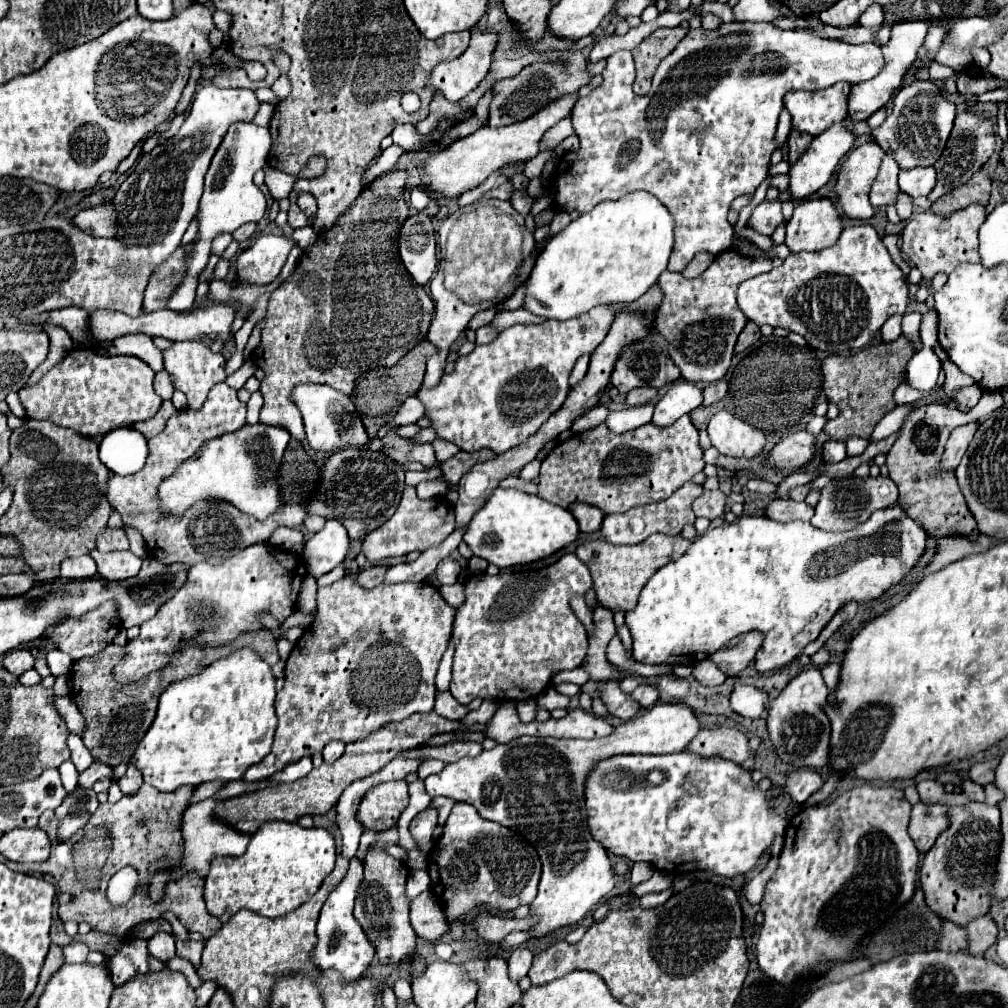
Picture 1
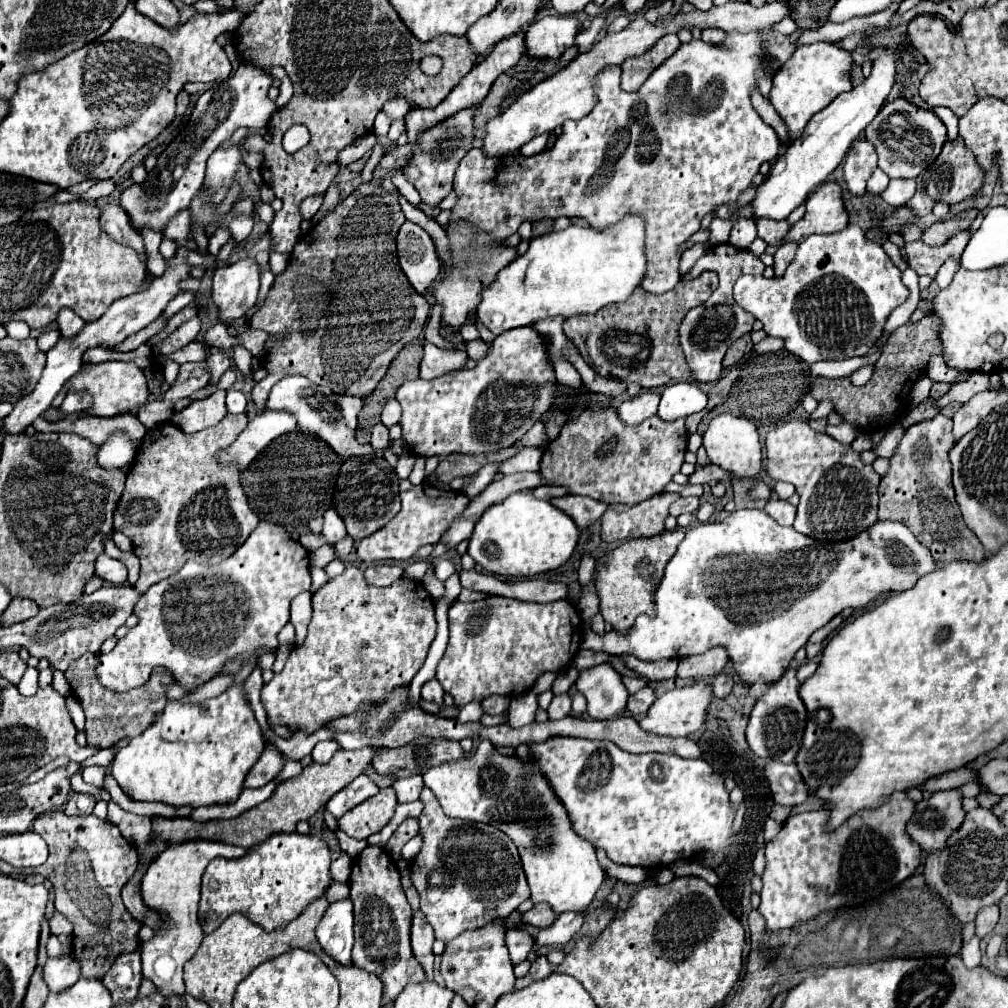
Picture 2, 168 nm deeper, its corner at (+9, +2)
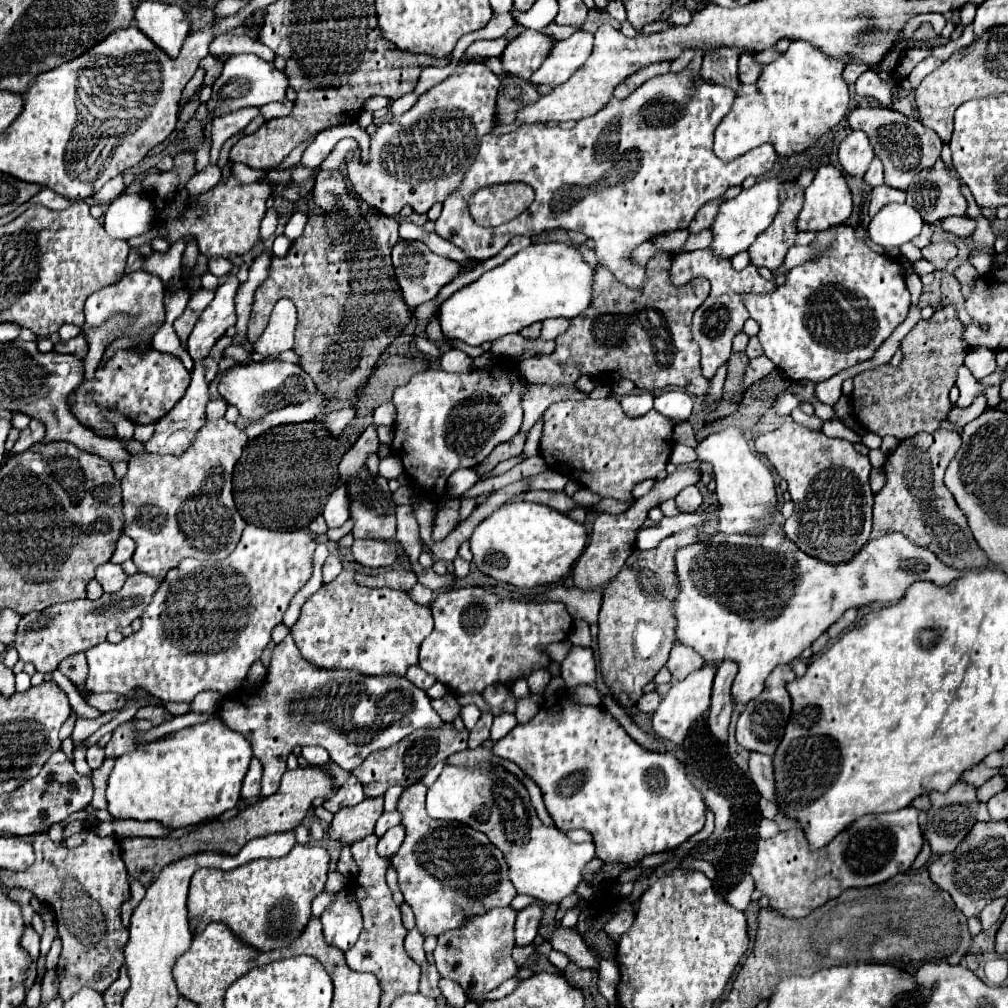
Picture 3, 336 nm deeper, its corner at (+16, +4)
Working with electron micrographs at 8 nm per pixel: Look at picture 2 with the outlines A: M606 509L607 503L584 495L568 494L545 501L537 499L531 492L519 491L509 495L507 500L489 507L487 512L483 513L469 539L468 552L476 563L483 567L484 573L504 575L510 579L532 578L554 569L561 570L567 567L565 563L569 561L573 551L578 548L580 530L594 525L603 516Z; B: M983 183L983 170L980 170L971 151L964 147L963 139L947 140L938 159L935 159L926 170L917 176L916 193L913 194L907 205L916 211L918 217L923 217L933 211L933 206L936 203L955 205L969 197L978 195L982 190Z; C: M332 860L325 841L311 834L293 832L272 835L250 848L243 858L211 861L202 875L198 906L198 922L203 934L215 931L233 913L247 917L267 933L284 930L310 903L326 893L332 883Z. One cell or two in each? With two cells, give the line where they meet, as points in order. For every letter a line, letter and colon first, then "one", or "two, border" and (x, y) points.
A: two, border (549, 502), (562, 510), (580, 529)
B: one
C: one

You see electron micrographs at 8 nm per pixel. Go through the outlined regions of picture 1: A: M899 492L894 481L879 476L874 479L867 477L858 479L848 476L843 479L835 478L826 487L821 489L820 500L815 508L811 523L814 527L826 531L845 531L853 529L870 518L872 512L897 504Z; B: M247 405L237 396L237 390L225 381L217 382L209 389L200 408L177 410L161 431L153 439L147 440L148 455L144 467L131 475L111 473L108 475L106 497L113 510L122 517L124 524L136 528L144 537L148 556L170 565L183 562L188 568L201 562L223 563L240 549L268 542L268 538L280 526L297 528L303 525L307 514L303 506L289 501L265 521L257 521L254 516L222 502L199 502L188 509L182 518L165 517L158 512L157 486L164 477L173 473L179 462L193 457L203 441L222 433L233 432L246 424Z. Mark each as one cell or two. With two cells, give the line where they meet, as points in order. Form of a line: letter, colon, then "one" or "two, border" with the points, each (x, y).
A: one
B: one

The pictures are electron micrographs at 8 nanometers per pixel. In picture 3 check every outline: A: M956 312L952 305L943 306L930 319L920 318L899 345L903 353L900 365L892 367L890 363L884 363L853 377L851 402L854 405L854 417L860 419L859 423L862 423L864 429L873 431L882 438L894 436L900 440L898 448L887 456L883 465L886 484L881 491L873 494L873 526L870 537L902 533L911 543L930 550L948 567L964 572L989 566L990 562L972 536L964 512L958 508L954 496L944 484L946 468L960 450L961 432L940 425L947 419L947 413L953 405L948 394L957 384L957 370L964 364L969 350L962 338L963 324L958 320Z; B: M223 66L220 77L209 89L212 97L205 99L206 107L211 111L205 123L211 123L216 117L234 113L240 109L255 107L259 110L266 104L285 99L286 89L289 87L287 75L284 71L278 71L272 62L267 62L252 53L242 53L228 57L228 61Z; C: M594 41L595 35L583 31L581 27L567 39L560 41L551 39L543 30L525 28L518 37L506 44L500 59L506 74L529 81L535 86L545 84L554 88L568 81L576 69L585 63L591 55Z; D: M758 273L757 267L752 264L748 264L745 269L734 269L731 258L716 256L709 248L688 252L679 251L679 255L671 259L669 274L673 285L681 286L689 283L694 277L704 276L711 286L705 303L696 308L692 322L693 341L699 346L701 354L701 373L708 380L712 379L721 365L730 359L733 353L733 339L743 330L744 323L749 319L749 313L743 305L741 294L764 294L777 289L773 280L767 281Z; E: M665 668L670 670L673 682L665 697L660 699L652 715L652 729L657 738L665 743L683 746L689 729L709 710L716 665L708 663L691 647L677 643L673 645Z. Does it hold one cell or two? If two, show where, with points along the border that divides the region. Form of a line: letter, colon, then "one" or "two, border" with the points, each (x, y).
A: two, border (940, 427), (932, 432), (917, 432), (913, 436), (900, 440)
B: one
C: two, border (555, 41), (547, 56), (530, 75), (529, 80)
D: one
E: two, border (707, 663), (689, 672), (683, 678), (674, 681)

